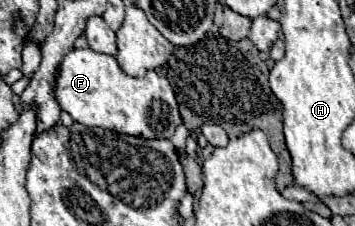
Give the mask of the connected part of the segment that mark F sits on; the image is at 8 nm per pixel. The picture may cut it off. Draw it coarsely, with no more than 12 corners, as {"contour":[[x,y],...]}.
{"contour":[[69,51],[53,95],[85,127],[171,139],[169,81]]}

